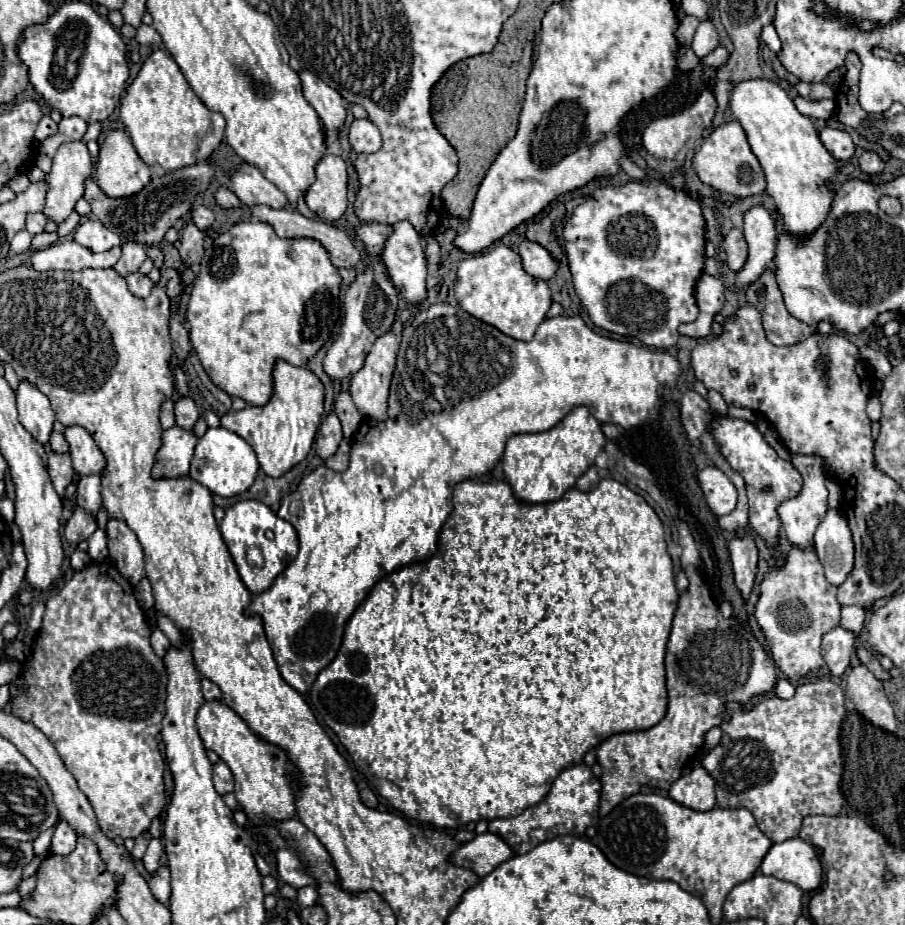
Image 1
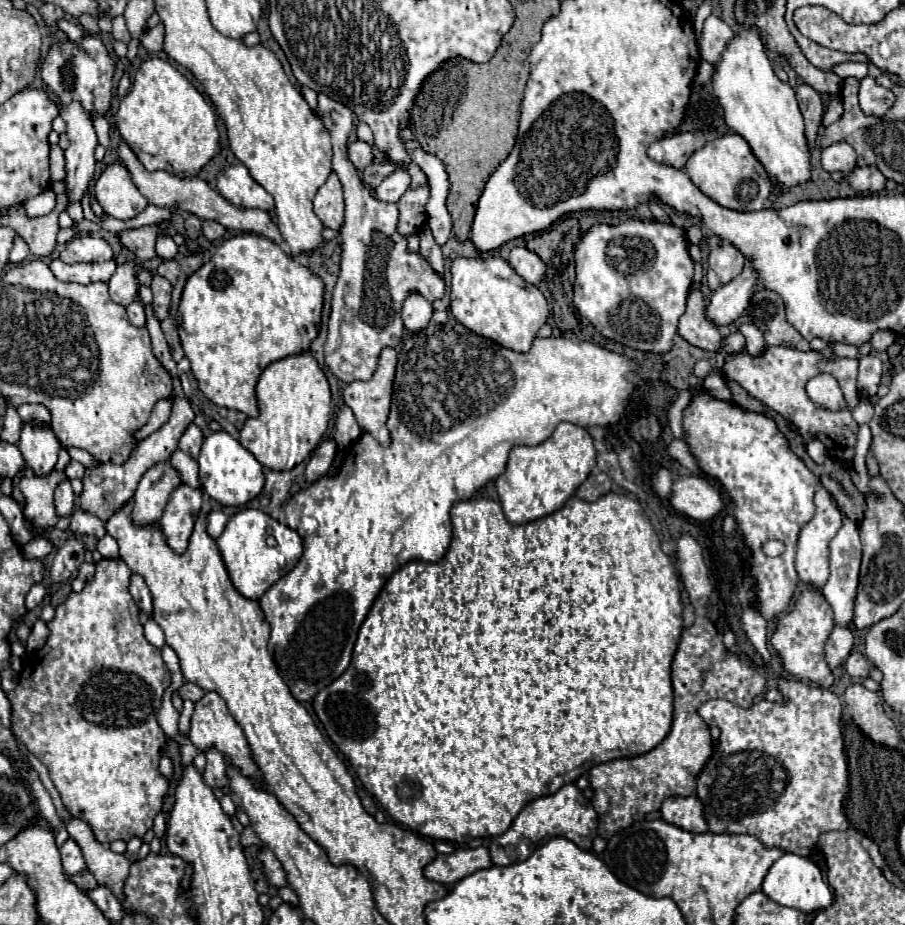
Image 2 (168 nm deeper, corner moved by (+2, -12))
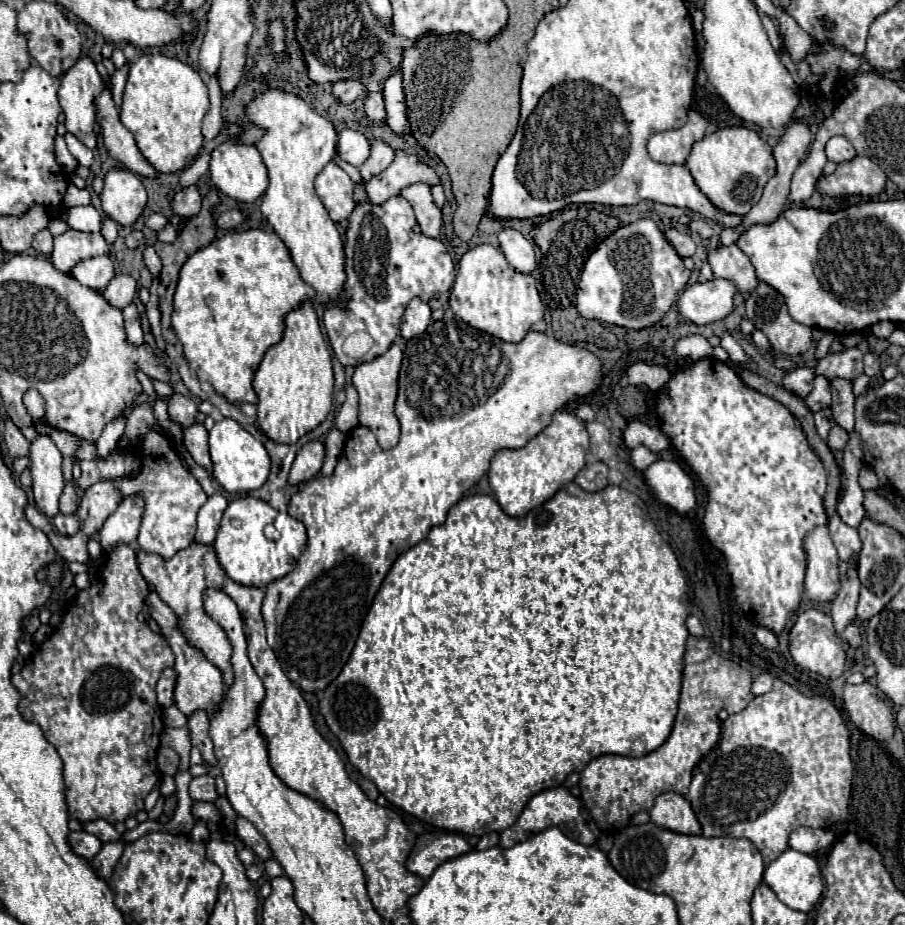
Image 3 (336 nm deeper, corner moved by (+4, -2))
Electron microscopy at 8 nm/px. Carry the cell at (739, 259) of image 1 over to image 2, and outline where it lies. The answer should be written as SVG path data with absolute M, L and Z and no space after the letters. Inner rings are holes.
M728 241L714 247L708 255L708 265L716 271L720 283L728 283L734 277L738 277L740 271L744 269L744 263L746 263L746 257Z

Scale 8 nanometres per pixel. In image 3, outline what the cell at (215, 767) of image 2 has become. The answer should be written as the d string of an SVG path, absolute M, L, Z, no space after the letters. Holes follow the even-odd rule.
M196 711L196 713L192 713L192 717L188 717L188 729L190 729L192 743L200 749L200 753L204 757L204 765L214 767L216 757L214 757L212 739L208 735L208 725L210 725L210 717L206 711Z

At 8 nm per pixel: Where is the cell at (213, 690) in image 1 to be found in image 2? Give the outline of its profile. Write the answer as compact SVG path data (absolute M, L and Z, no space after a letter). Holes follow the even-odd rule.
M184 683L180 689L178 689L178 695L182 697L182 699L190 699L190 701L198 701L198 699L202 699L202 695L204 695L204 691L198 687L198 685L194 685L194 683Z

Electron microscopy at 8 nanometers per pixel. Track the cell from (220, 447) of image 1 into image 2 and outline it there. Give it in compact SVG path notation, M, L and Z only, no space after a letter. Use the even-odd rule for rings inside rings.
M226 431L210 433L204 439L198 465L204 493L222 505L234 505L234 507L246 505L248 501L258 497L264 487L264 467L256 461L256 457L248 449L240 445L238 439L234 439Z

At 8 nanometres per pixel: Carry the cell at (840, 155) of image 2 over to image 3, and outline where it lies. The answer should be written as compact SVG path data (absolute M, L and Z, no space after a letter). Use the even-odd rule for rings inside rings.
M836 135L826 143L826 157L828 157L828 161L844 163L844 161L850 161L852 157L856 157L856 151L846 137Z

